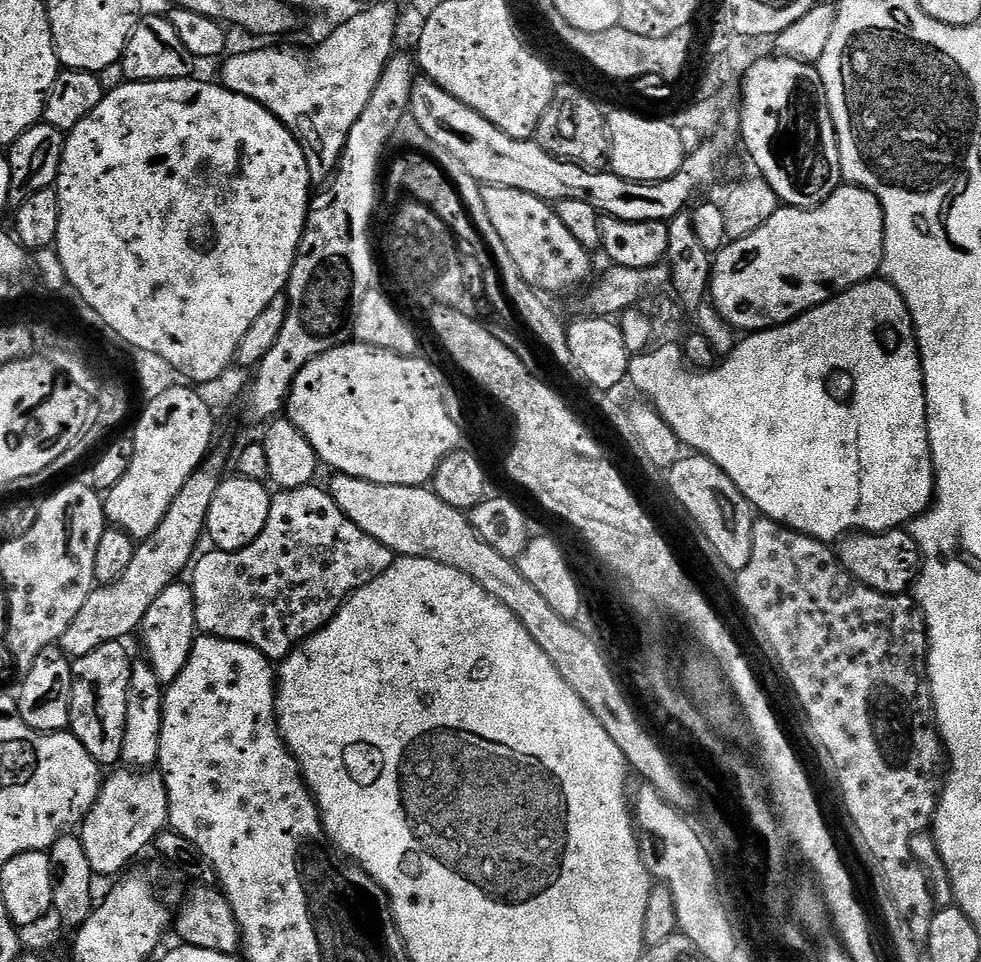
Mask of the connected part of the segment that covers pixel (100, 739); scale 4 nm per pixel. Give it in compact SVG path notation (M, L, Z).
M119 640L98 646L85 656L72 660L72 701L70 702L70 731L86 746L86 754L101 766L119 765L122 737L126 735L126 694L130 690L133 657L128 657Z

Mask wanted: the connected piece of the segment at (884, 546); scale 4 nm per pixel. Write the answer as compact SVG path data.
M908 530L851 533L839 541L838 559L858 582L891 596L907 593L915 585L922 563L918 542Z

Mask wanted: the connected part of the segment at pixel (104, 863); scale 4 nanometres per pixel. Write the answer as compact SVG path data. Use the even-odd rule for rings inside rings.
M123 770L105 779L100 785L100 793L86 814L84 823L79 825L78 835L82 850L90 862L93 873L100 876L119 877L124 867L135 856L153 847L161 832L169 827L168 791L166 782L156 770Z

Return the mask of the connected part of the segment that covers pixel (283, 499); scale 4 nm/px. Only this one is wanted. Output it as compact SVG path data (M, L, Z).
M317 486L289 488L287 490L277 491L272 497L270 518L266 522L262 534L258 534L258 538L254 542L250 542L250 546L246 546L237 552L211 550L212 552L206 553L204 557L201 555L199 559L195 561L194 567L191 569L191 572L193 572L192 580L190 579L190 587L194 594L196 626L203 635L217 636L223 640L237 640L243 644L249 644L258 649L261 654L268 657L269 660L273 662L283 662L294 648L304 643L304 641L309 640L318 630L325 628L338 614L340 607L348 601L349 596L353 596L359 588L366 586L370 582L374 582L374 578L378 578L386 570L390 570L394 559L393 552L382 542L378 542L378 538L366 534L366 530L362 530L362 526L358 526L352 521L352 519L336 505L331 491L324 489L323 492L322 489L316 487Z

